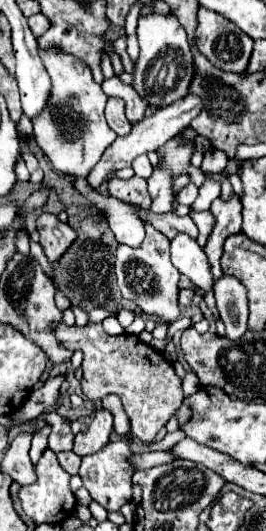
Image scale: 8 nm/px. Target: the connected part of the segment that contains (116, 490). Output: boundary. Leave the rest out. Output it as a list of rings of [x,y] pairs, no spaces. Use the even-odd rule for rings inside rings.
[[[111,441],[99,453],[85,455],[81,459],[79,477],[83,479],[83,487],[91,493],[93,501],[103,505],[107,511],[119,511],[121,505],[131,501],[131,495],[133,495],[133,481],[131,481],[131,477],[135,473],[135,465],[131,463],[133,455],[135,453],[129,449],[129,443],[125,443],[125,441]]]

